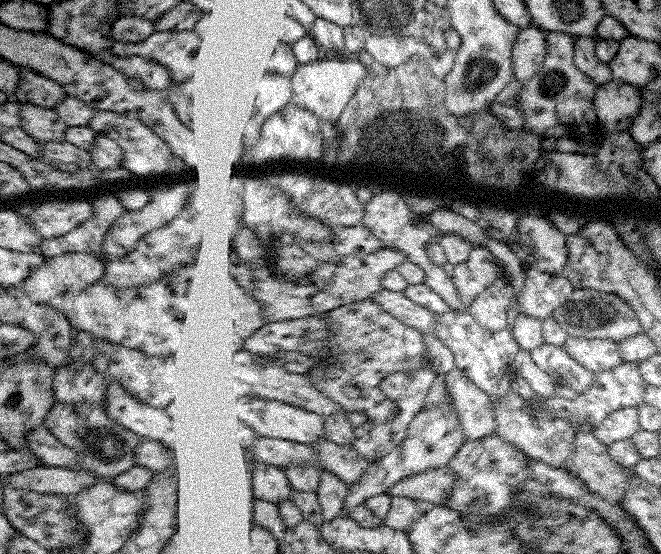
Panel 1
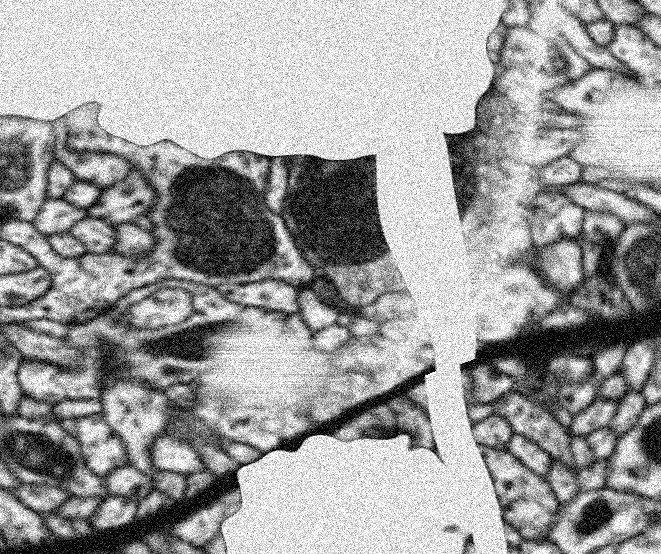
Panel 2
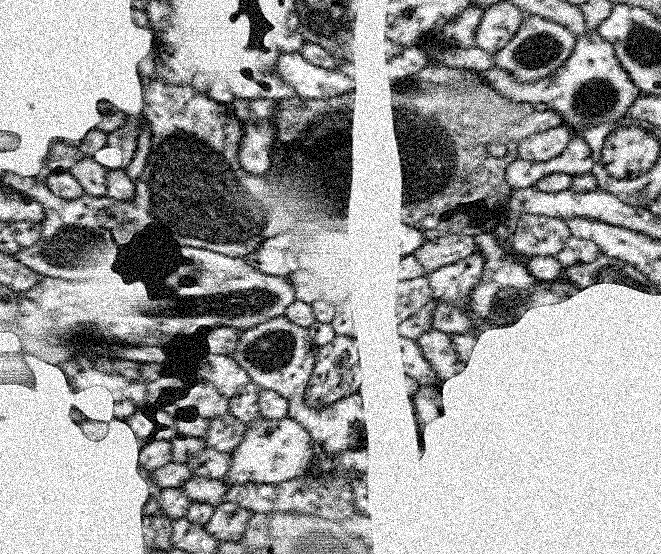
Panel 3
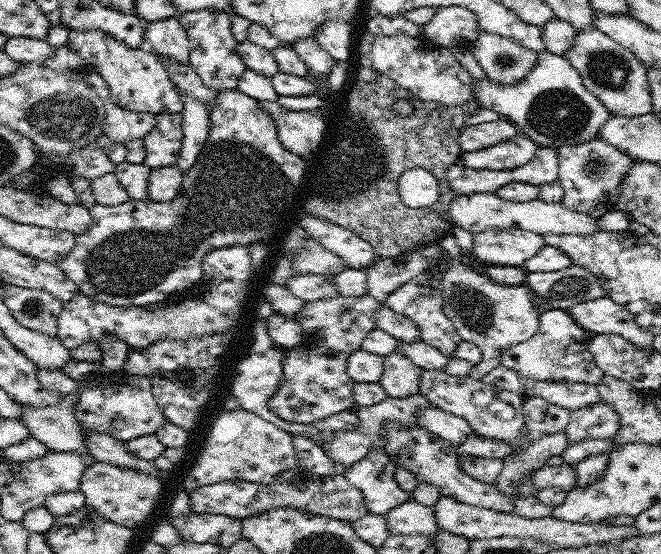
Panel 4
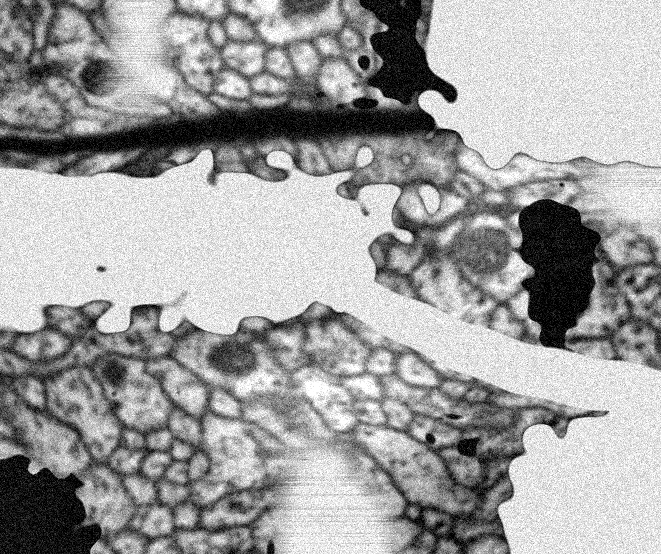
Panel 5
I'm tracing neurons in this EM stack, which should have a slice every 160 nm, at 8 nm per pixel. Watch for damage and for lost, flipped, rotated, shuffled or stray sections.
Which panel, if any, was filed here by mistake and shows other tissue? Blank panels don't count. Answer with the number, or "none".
none

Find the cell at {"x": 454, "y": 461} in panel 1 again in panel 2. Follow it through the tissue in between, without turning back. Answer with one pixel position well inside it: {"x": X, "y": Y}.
{"x": 494, "y": 434}

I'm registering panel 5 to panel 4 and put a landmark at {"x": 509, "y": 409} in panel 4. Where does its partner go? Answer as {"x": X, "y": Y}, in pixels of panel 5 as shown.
{"x": 516, "y": 418}

